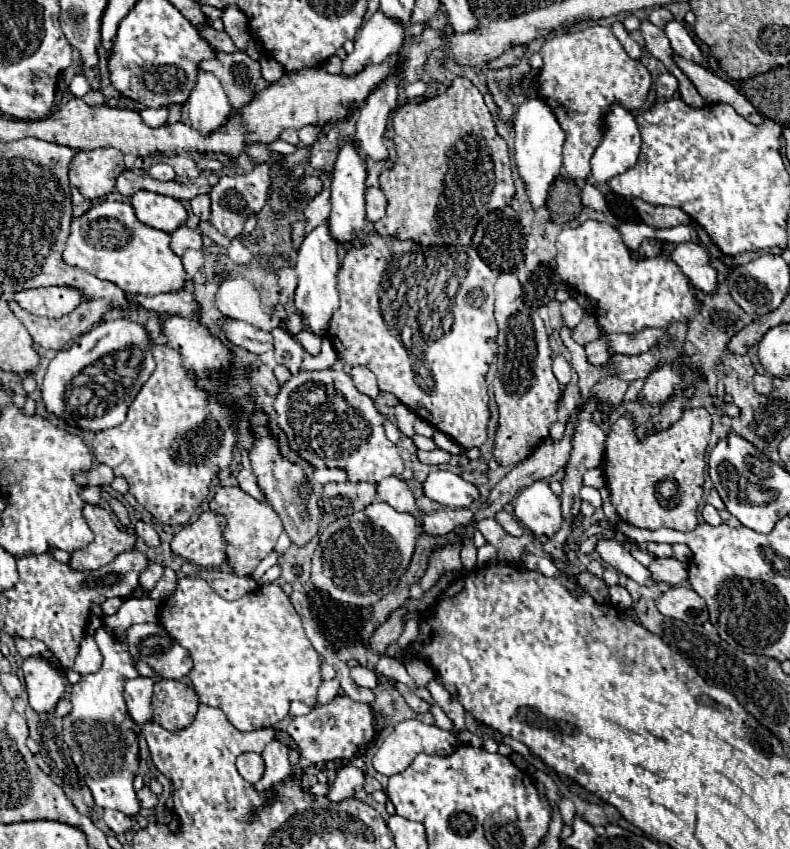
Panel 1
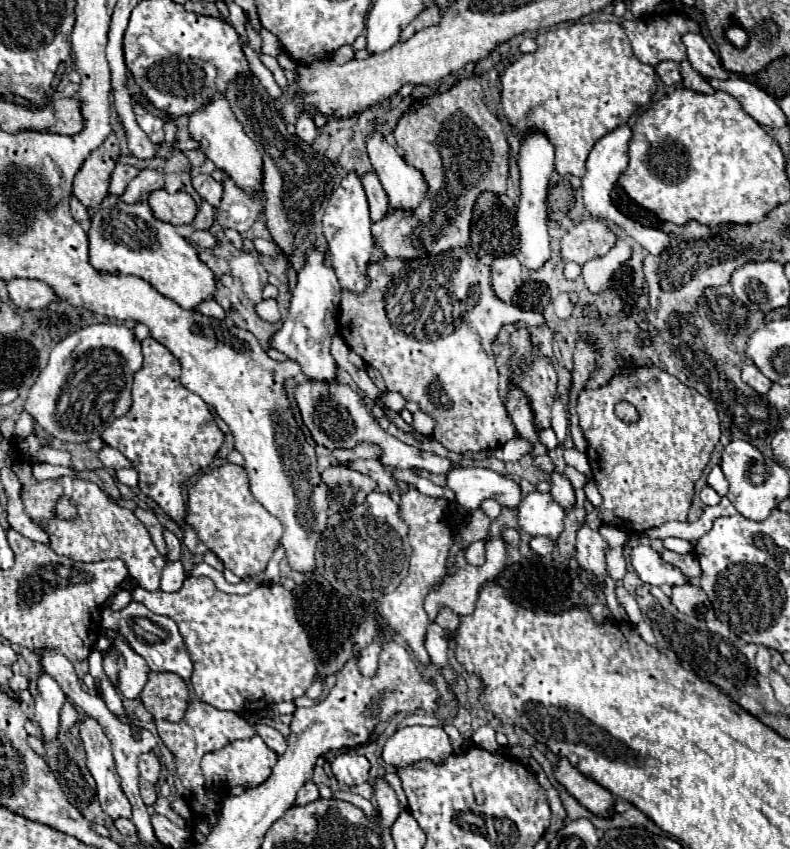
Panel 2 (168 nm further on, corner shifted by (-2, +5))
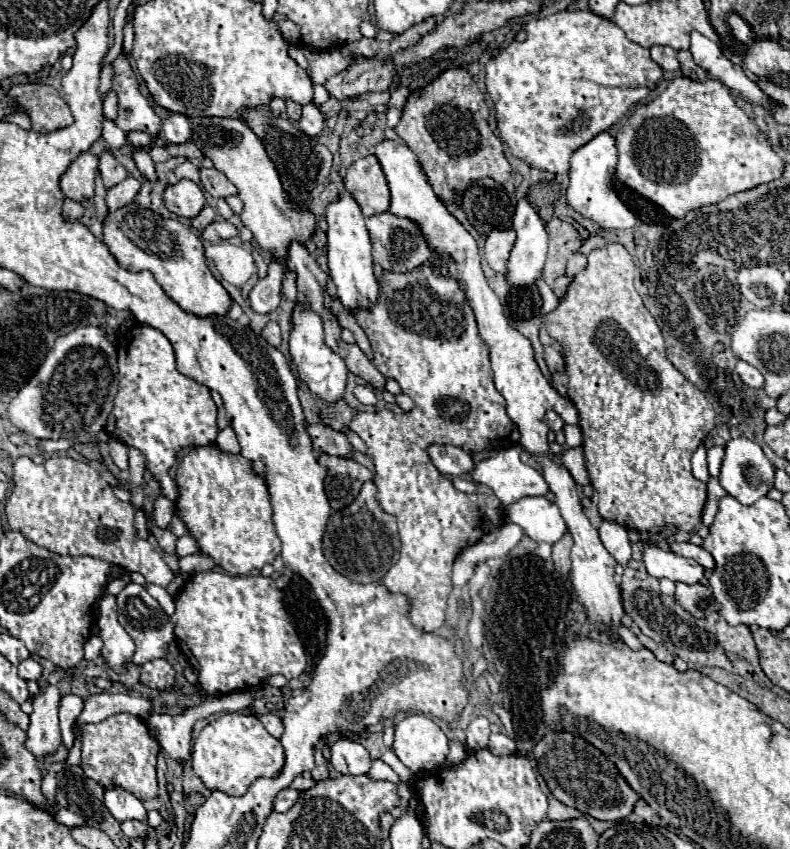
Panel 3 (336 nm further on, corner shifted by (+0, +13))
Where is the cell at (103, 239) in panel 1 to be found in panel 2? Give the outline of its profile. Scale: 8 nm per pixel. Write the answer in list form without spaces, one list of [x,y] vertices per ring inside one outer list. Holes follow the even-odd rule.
[[[116,203],[110,209],[98,209],[90,221],[92,227],[88,231],[88,241],[90,263],[94,269],[150,281],[154,289],[178,303],[182,309],[194,309],[216,293],[216,277],[212,277],[208,265],[198,259],[194,245],[186,241],[174,225],[158,219],[148,203]]]

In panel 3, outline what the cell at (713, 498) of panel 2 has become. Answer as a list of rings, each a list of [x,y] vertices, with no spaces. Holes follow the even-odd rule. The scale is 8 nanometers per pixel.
[[[700,445],[694,451],[694,457],[692,457],[692,473],[702,483],[708,483],[710,481],[710,473],[706,469],[706,449],[704,449],[704,445]]]

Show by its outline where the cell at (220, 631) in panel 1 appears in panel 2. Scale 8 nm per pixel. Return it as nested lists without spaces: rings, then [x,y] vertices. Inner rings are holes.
[[[186,577],[182,589],[176,593],[136,587],[132,591],[132,599],[144,603],[150,611],[168,615],[176,621],[194,663],[194,691],[204,703],[210,703],[216,709],[244,713],[248,709],[264,709],[266,705],[280,701],[294,701],[296,697],[302,697],[316,679],[314,651],[310,647],[308,633],[296,619],[292,593],[282,585],[258,585],[248,595],[230,595],[216,589],[214,581],[208,577]]]

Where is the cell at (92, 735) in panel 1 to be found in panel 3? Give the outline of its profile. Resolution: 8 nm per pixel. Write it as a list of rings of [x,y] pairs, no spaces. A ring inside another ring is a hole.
[[[110,787],[104,791],[104,805],[112,813],[116,821],[126,819],[138,819],[146,821],[146,809],[140,799],[136,799],[132,793],[128,793],[122,787]]]

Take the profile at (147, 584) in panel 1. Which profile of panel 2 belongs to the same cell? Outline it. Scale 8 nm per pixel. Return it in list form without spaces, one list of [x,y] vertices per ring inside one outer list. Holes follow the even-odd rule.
[[[26,461],[14,463],[14,473],[22,483],[22,503],[26,515],[34,523],[44,523],[44,531],[50,537],[48,547],[58,555],[64,555],[72,561],[100,561],[100,559],[122,559],[128,567],[128,573],[138,581],[138,585],[146,591],[156,591],[160,587],[160,575],[164,567],[164,557],[156,551],[150,533],[146,527],[134,517],[130,509],[114,503],[96,483],[84,481],[80,477],[58,477],[48,481],[36,481],[32,477],[32,465]],[[58,499],[70,499],[76,507],[74,519],[60,519],[54,513]]]

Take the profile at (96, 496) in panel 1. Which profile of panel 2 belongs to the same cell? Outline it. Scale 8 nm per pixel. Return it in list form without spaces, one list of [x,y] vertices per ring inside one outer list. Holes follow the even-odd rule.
[[[38,463],[33,466],[33,477],[38,481],[46,481],[46,479],[56,479],[62,475],[76,475],[74,469],[68,467],[60,467],[60,465],[48,465],[48,463]]]

